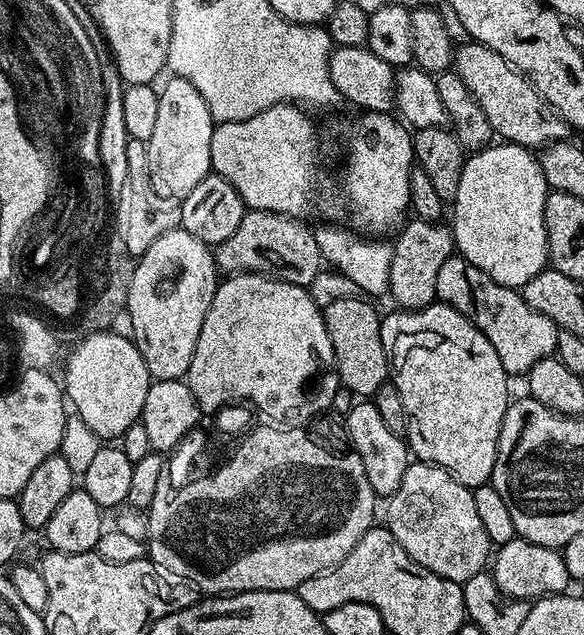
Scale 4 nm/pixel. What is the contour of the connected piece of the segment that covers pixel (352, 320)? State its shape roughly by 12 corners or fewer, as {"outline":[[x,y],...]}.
{"outline":[[363,297],[323,309],[341,387],[390,378],[382,314]]}

